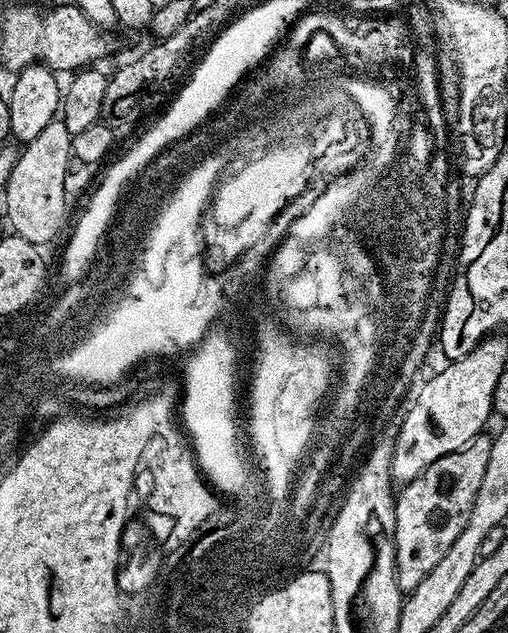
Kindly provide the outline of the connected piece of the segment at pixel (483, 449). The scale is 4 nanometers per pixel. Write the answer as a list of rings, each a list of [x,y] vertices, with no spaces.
[[[481,434],[475,436],[469,444],[465,444],[458,452],[451,452],[426,466],[412,481],[405,483],[396,496],[396,580],[400,584],[401,593],[412,592],[438,566],[442,554],[454,546],[454,538],[462,534],[466,522],[470,518],[470,510],[474,506],[474,498],[478,498],[478,486],[482,486],[482,474],[486,474],[486,462],[490,458],[492,436]]]

